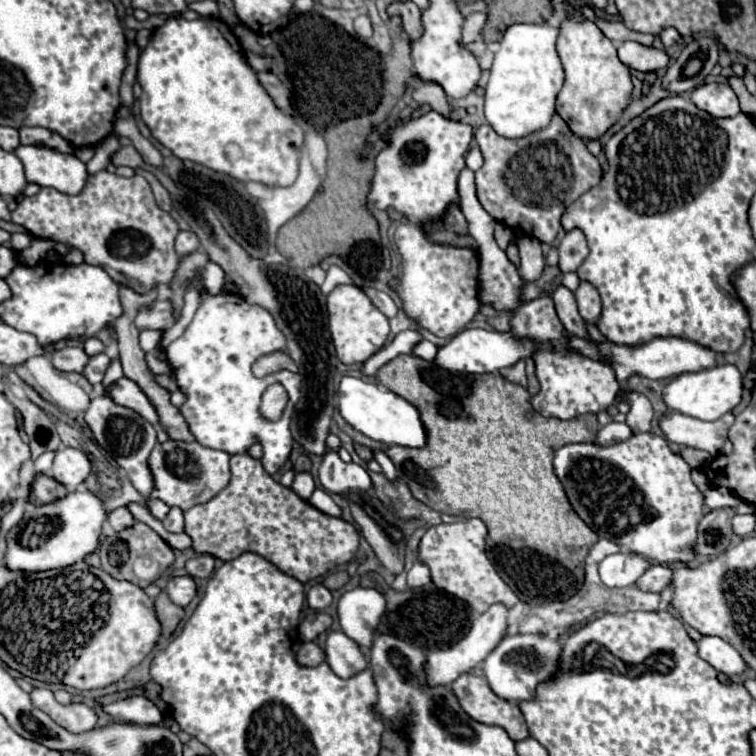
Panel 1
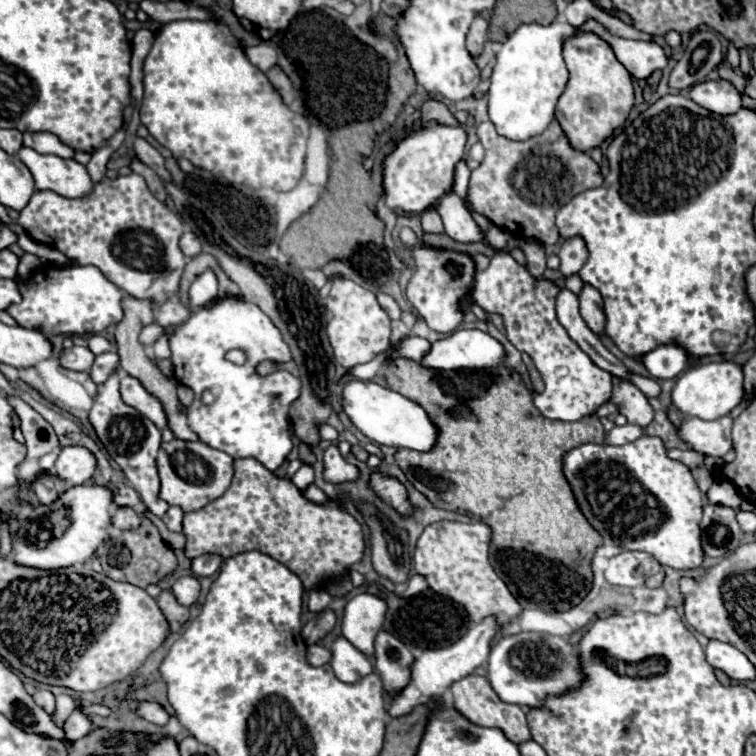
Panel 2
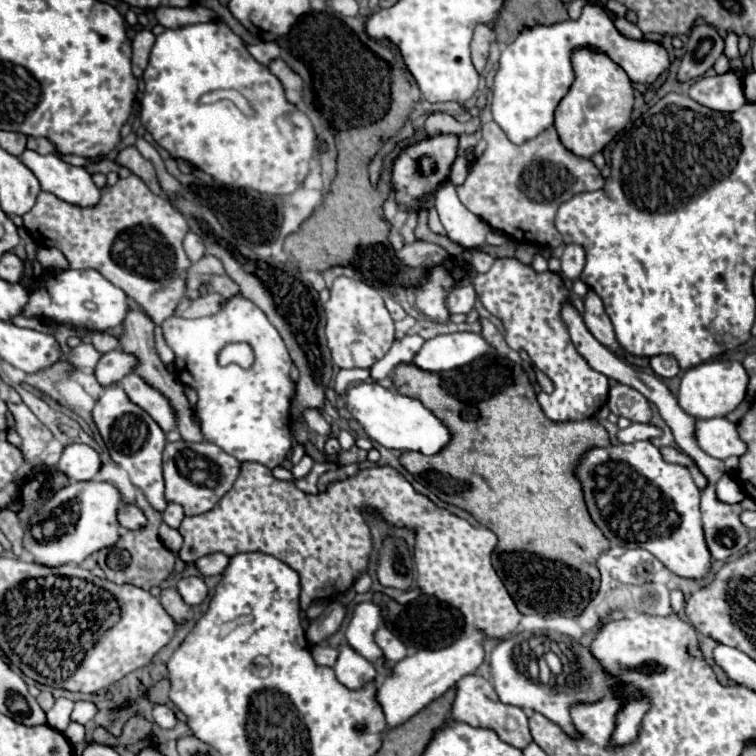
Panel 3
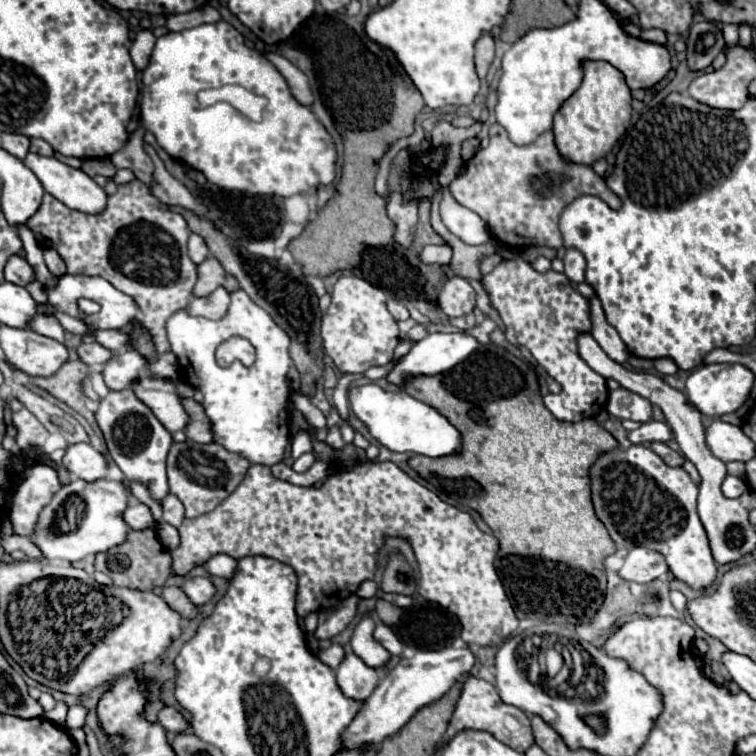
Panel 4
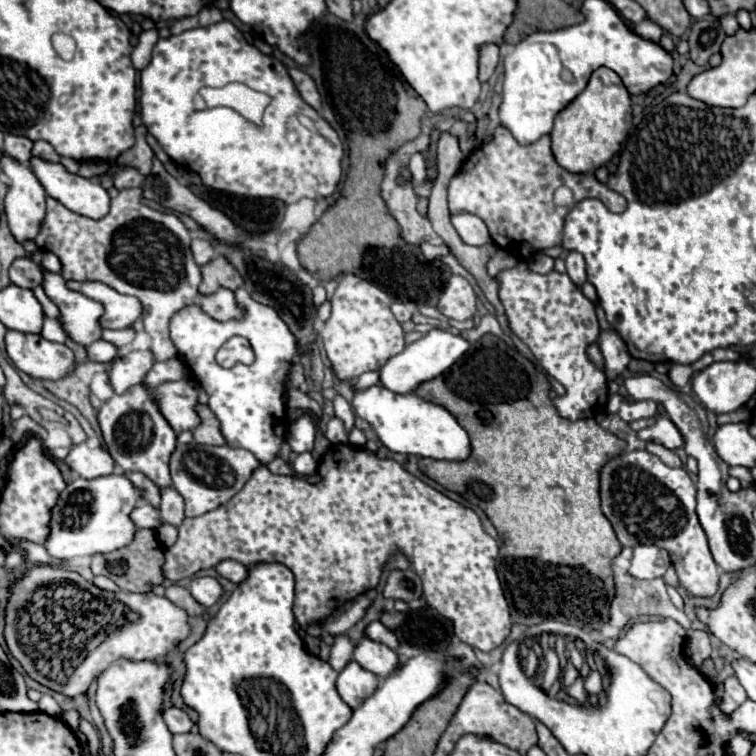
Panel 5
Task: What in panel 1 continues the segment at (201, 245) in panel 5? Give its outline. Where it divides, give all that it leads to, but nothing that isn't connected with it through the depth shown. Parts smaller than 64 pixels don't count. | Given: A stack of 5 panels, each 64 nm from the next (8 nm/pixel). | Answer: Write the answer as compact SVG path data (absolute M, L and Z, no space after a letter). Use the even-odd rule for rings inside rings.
M180 230L178 232L178 236L176 236L176 242L174 242L174 250L176 250L176 254L178 256L186 256L186 254L190 254L190 252L194 252L194 250L198 250L198 238L196 238L196 234L192 234L190 230Z

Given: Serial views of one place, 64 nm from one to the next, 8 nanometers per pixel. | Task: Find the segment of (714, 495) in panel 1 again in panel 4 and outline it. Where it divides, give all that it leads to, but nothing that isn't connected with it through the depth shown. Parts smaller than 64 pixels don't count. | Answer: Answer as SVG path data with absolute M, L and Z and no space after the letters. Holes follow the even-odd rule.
M726 476L724 482L722 482L722 494L726 498L738 498L740 494L744 494L748 490L748 486L744 484L742 478L736 478L736 476Z

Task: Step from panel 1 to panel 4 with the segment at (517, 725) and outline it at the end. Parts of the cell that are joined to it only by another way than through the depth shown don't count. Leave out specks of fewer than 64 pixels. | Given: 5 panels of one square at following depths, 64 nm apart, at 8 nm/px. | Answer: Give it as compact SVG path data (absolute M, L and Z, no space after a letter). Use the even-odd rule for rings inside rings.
M468 676L464 680L462 694L460 694L460 698L456 702L456 710L452 714L452 720L450 720L450 726L448 726L448 732L446 732L446 740L450 740L456 732L460 732L464 728L488 730L500 742L508 744L510 748L514 748L518 752L526 752L526 748L534 744L534 736L532 736L532 728L530 728L530 718L520 708L504 704L500 700L496 688L490 682L480 680L476 676Z

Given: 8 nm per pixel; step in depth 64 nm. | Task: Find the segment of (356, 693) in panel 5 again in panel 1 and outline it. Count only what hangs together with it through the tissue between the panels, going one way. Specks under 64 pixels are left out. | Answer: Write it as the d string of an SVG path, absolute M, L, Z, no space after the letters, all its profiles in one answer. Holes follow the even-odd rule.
M334 630L328 634L324 654L330 668L342 678L350 678L368 666L358 644L352 638L348 638L344 632Z

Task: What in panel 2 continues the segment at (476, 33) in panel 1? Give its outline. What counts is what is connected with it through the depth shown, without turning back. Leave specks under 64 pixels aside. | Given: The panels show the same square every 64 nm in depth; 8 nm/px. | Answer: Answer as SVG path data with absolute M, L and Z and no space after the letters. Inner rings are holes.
M476 16L466 36L466 48L472 56L476 56L482 50L482 44L486 42L486 30L488 30L488 22L482 16Z

